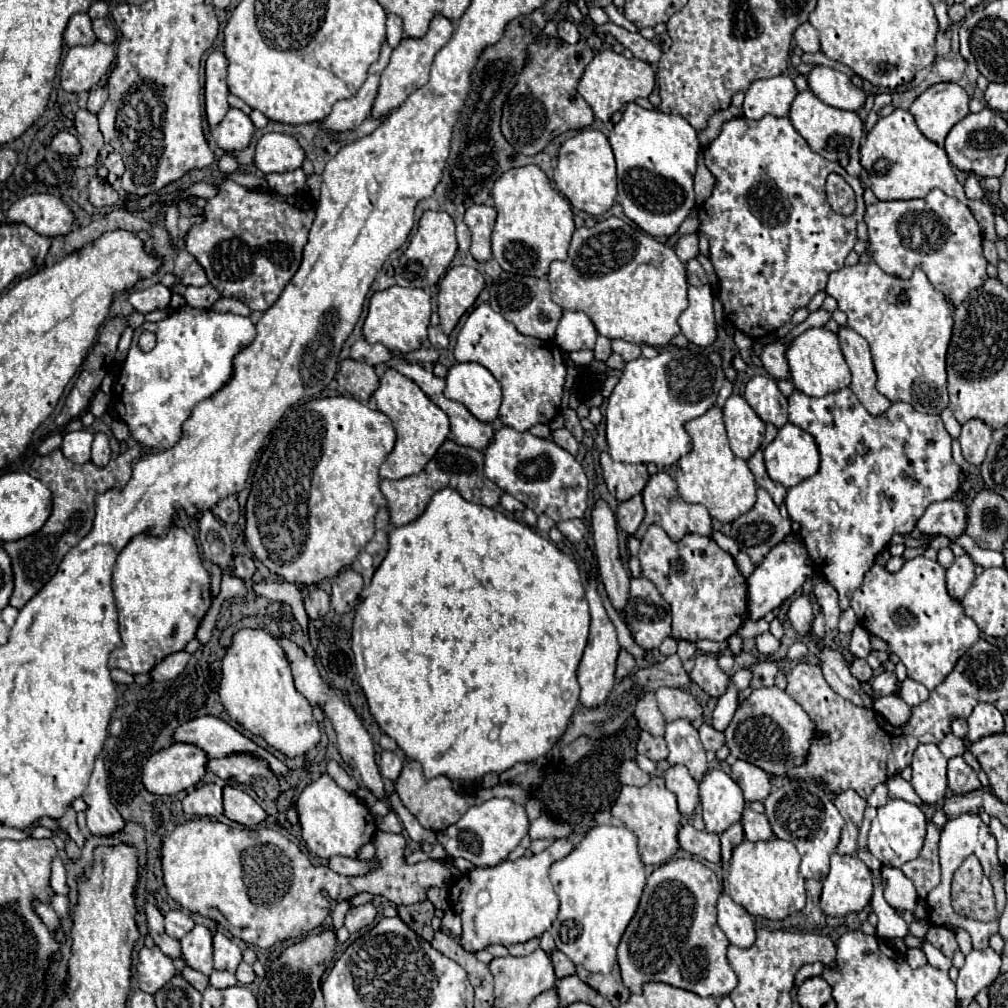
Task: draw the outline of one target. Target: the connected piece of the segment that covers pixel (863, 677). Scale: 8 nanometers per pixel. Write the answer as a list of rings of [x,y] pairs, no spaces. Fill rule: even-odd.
[[[853,659],[853,661],[851,661],[851,673],[853,673],[853,677],[857,677],[859,681],[869,681],[871,675],[873,675],[873,671],[871,671],[871,667],[867,665],[865,659]]]

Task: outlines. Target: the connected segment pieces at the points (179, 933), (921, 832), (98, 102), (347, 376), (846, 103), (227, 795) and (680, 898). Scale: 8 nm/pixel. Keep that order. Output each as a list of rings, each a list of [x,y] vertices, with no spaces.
[[[169,911],[165,913],[165,933],[173,939],[181,939],[185,933],[189,933],[195,927],[193,919],[185,911]]]
[[[891,799],[887,805],[877,809],[877,817],[871,823],[869,831],[869,851],[883,863],[891,867],[901,867],[903,863],[915,859],[923,847],[925,841],[925,827],[927,819],[925,813],[903,799]]]
[[[97,89],[97,91],[90,91],[89,101],[87,101],[87,111],[91,113],[99,113],[107,99],[107,89]]]
[[[345,359],[339,367],[337,381],[343,391],[347,391],[357,401],[369,401],[369,397],[379,387],[379,377],[371,365]]]
[[[813,65],[807,73],[807,83],[815,97],[821,99],[825,105],[847,111],[859,111],[865,103],[865,91],[857,89],[845,73],[833,67]]]
[[[231,785],[223,787],[223,807],[227,819],[245,827],[255,827],[267,817],[267,813],[253,797]]]
[[[691,857],[671,859],[649,875],[639,909],[617,947],[621,977],[631,993],[641,993],[647,981],[669,983],[701,997],[723,997],[737,987],[737,975],[727,963],[729,941],[717,925],[719,895],[717,875]]]

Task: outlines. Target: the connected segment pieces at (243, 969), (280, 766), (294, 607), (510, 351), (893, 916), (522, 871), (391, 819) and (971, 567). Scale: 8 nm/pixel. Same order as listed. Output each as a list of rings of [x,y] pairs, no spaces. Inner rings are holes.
[[[241,961],[241,965],[237,967],[235,977],[237,977],[237,981],[239,981],[241,985],[249,985],[249,983],[253,983],[253,979],[255,979],[253,967],[251,967],[251,965],[247,965],[245,961]]]
[[[197,717],[187,721],[185,725],[179,725],[173,731],[173,743],[191,743],[197,745],[207,753],[207,757],[227,757],[231,753],[259,753],[259,757],[269,761],[269,767],[277,773],[287,777],[289,769],[285,763],[281,763],[275,755],[269,751],[257,747],[251,739],[241,735],[237,729],[233,729],[229,723],[221,721],[219,717]]]
[[[263,581],[263,583],[255,583],[255,591],[263,597],[275,599],[275,601],[283,601],[291,607],[293,617],[297,619],[297,623],[301,625],[301,629],[307,633],[307,613],[303,609],[303,601],[301,601],[301,587],[293,585],[293,583],[275,583],[275,581]]]
[[[487,303],[475,307],[459,331],[455,359],[461,363],[481,363],[501,383],[503,403],[499,409],[499,419],[503,425],[517,431],[527,431],[537,423],[551,423],[557,417],[567,375],[561,349],[557,349],[557,345],[551,341],[521,335],[509,321],[505,321],[505,317],[501,317],[501,313],[495,313]]]
[[[877,873],[877,883],[875,883],[875,891],[873,891],[873,899],[871,899],[871,907],[879,917],[877,923],[877,937],[883,941],[891,941],[891,939],[901,939],[905,935],[909,935],[907,923],[899,917],[899,913],[883,899],[883,889],[881,889],[881,877]]]
[[[557,839],[539,855],[519,857],[495,867],[477,867],[459,877],[449,889],[449,903],[463,921],[463,933],[459,939],[461,947],[475,953],[493,943],[509,947],[541,937],[551,927],[559,911],[559,897],[549,881],[549,867],[553,861],[569,855],[571,849],[571,841]],[[481,891],[487,891],[487,901],[479,901]]]
[[[389,813],[387,817],[383,817],[383,819],[377,823],[377,827],[379,827],[381,831],[387,831],[387,833],[401,833],[401,831],[403,831],[403,825],[401,825],[401,821],[399,821],[399,817],[397,817],[395,813]]]
[[[969,555],[955,557],[955,563],[947,569],[947,591],[953,599],[961,601],[969,585],[975,579],[975,563]]]

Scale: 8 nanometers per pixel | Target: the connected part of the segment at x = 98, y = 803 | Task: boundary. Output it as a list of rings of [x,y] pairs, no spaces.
[[[95,761],[95,769],[91,775],[91,781],[83,793],[83,801],[89,805],[87,813],[87,827],[93,835],[111,837],[119,833],[125,825],[119,811],[111,805],[109,791],[107,791],[107,771],[103,767],[103,761]]]

